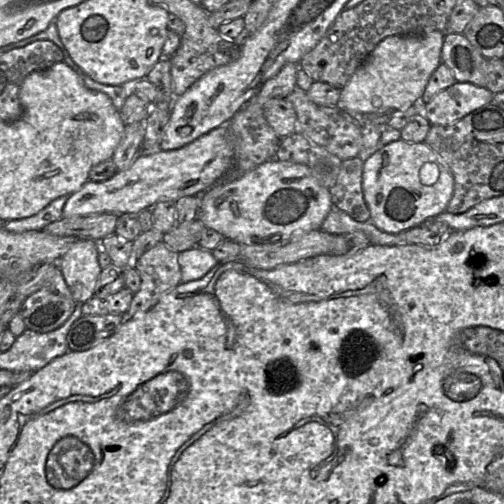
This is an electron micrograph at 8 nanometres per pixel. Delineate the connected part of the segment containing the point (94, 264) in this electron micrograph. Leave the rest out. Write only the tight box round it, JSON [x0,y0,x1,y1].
[57,239,102,304]

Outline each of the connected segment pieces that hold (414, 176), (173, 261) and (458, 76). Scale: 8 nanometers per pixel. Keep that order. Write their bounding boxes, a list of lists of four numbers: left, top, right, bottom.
[[362,139,454,234],[127,241,181,318],[441,33,485,87]]

